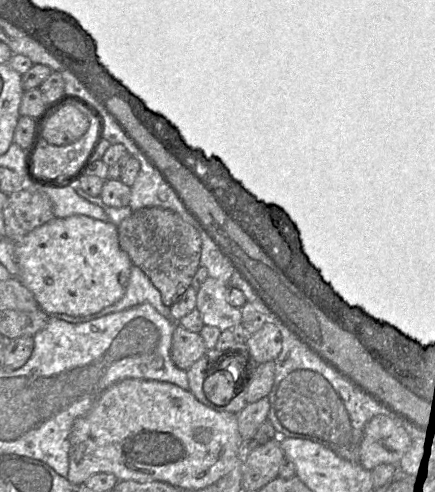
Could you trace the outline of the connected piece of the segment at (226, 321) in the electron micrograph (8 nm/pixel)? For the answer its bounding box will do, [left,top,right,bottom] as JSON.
[196,277,241,331]

